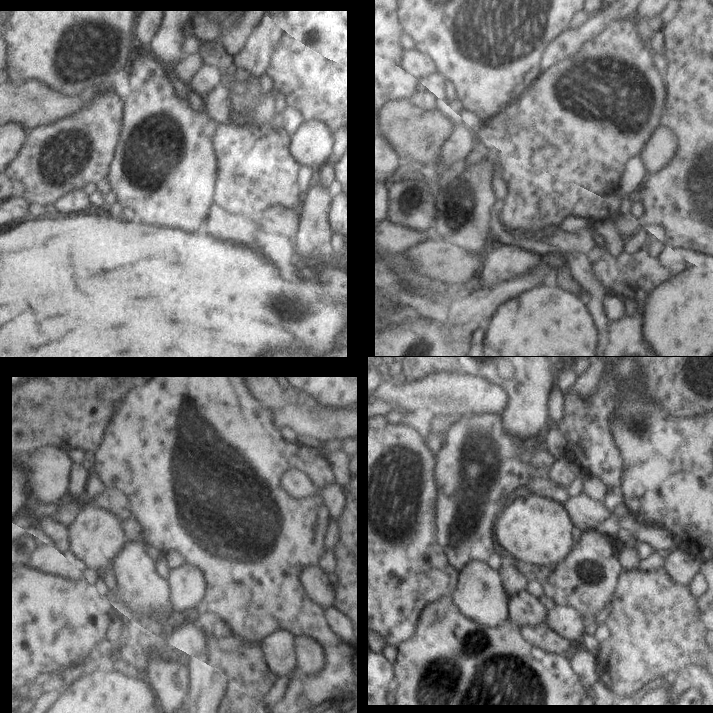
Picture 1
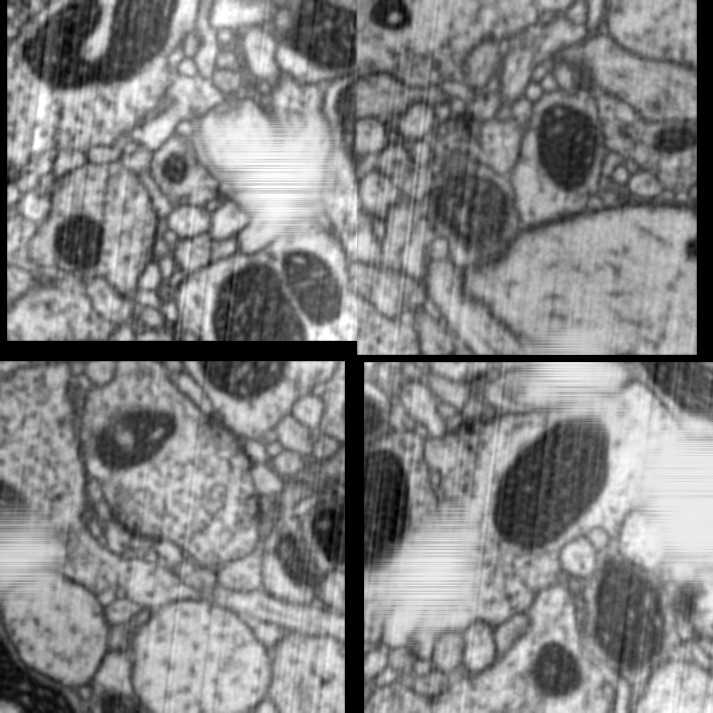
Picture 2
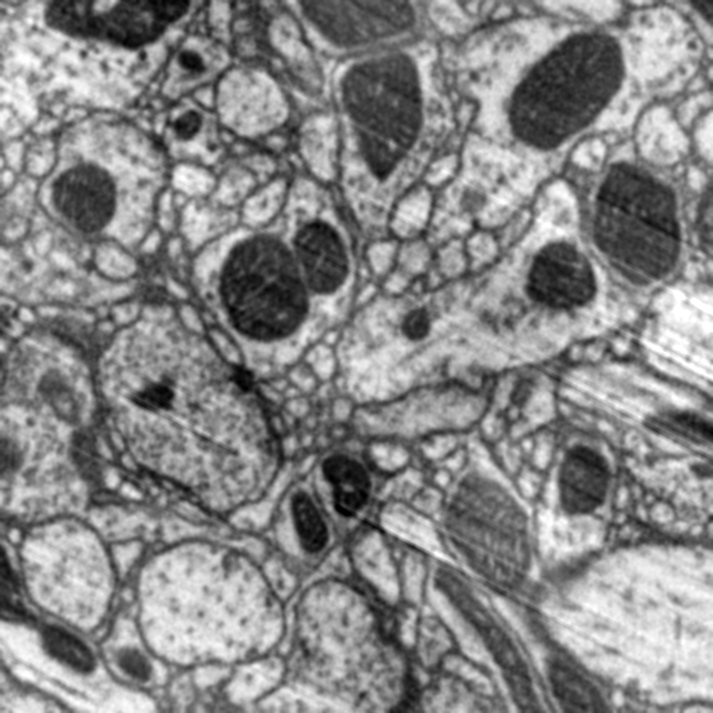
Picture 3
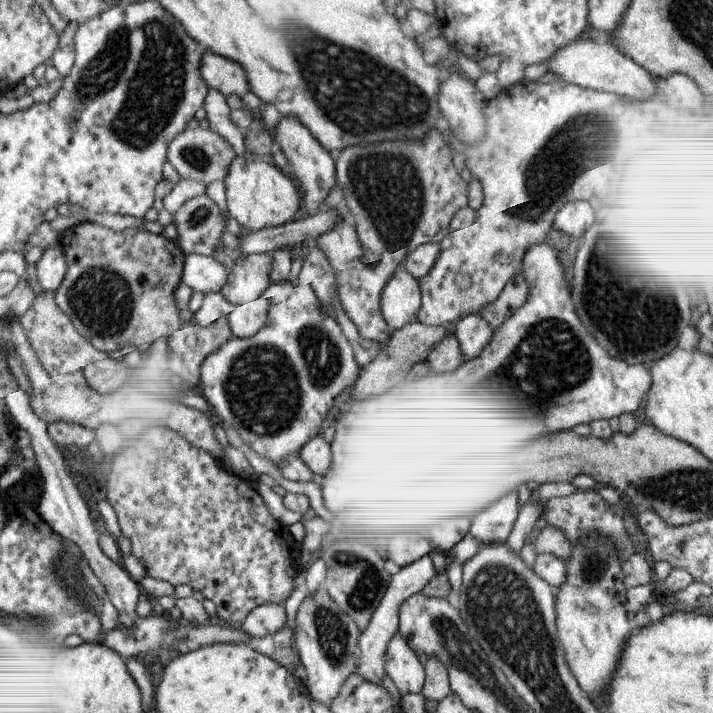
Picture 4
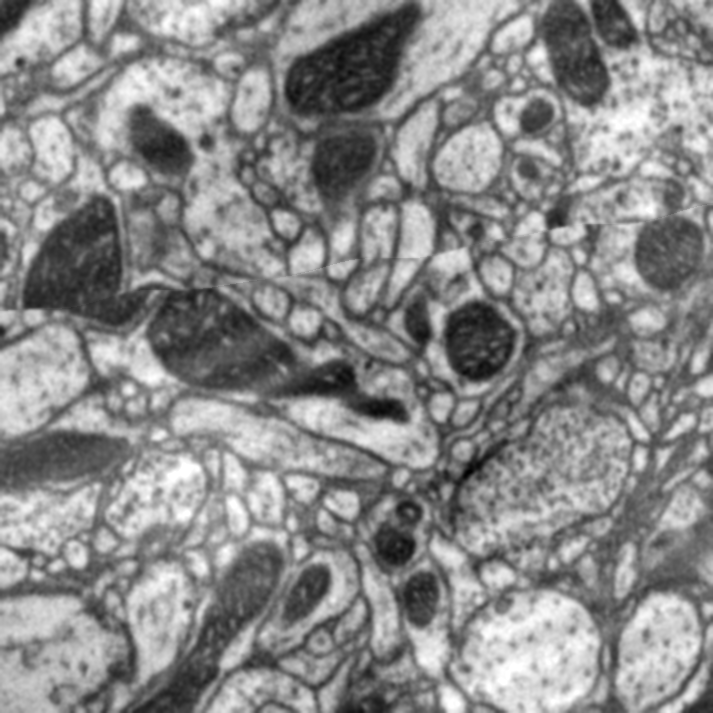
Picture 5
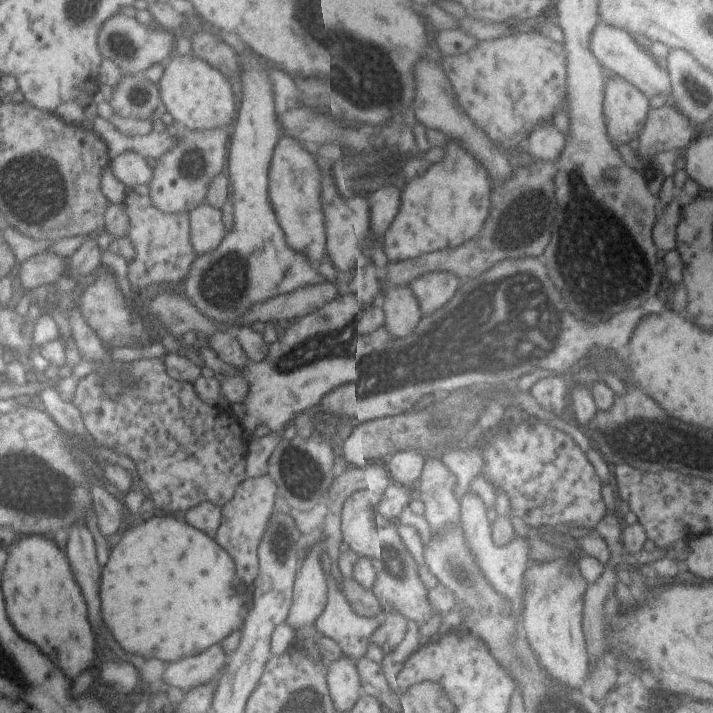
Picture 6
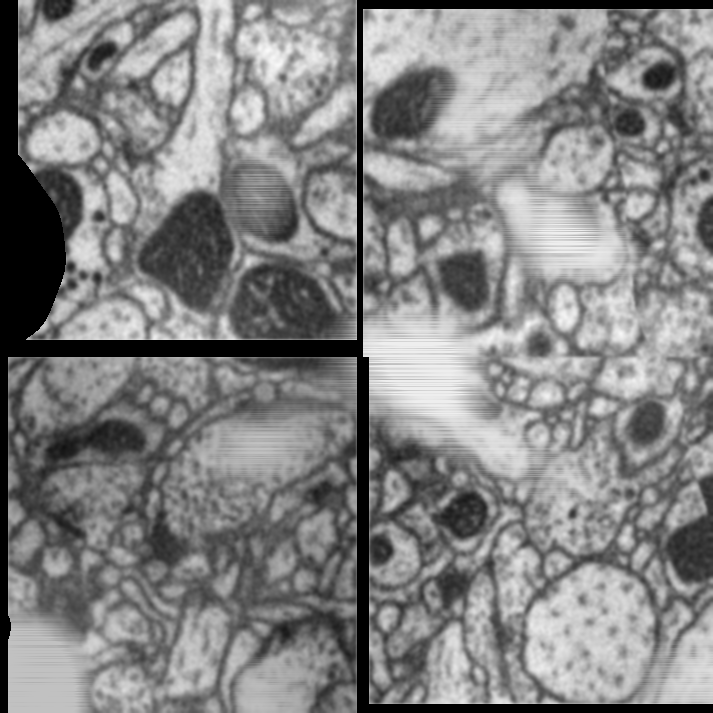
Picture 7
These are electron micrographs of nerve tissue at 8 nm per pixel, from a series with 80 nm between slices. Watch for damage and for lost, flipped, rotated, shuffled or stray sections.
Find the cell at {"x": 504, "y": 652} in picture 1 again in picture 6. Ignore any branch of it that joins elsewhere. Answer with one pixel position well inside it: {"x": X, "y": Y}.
{"x": 253, "y": 264}

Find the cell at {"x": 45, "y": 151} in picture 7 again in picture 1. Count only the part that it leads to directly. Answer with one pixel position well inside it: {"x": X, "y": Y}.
{"x": 97, "y": 536}

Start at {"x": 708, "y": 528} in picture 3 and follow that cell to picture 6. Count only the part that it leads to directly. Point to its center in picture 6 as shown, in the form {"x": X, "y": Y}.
{"x": 706, "y": 561}

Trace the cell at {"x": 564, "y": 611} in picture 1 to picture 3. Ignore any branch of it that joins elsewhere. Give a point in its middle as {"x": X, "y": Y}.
{"x": 192, "y": 181}

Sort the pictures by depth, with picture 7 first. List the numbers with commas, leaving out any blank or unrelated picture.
7, 6, 5, 4, 3, 2, 1

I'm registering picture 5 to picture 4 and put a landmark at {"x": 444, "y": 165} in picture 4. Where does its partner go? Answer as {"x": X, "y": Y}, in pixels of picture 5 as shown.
{"x": 281, "y": 135}

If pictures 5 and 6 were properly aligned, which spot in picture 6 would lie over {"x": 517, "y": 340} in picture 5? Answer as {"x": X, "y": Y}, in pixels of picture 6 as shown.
{"x": 187, "y": 279}

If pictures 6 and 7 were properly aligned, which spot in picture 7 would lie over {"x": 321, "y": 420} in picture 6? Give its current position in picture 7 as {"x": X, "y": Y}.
{"x": 442, "y": 460}

